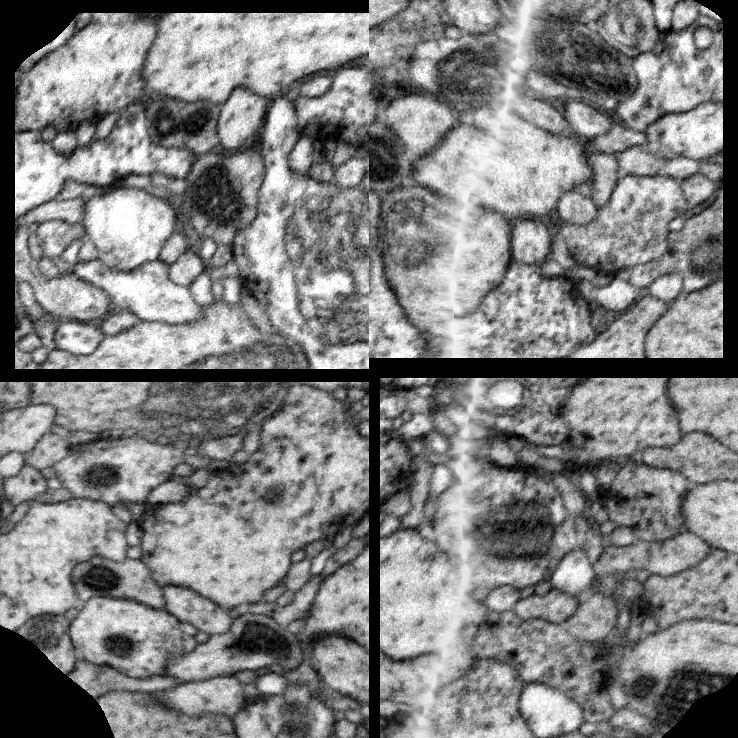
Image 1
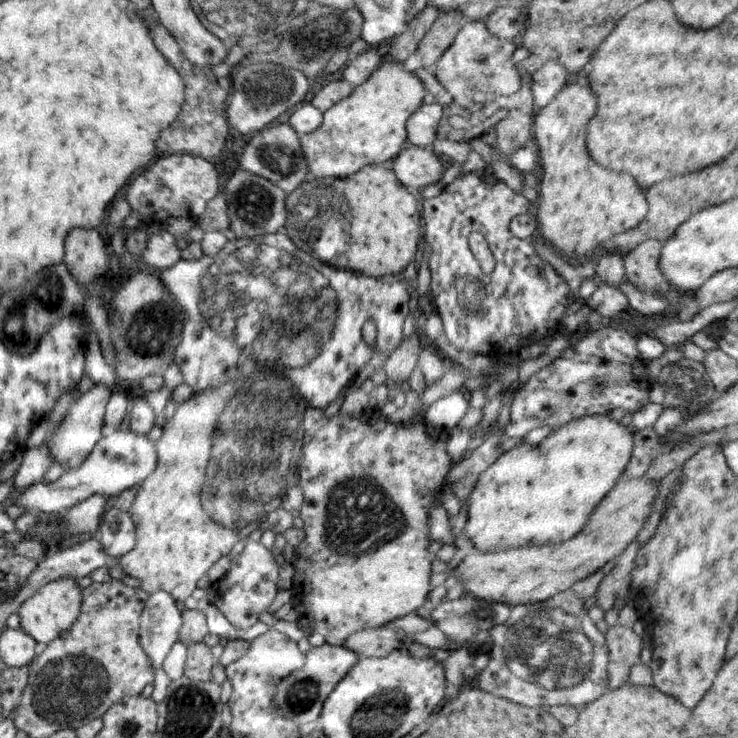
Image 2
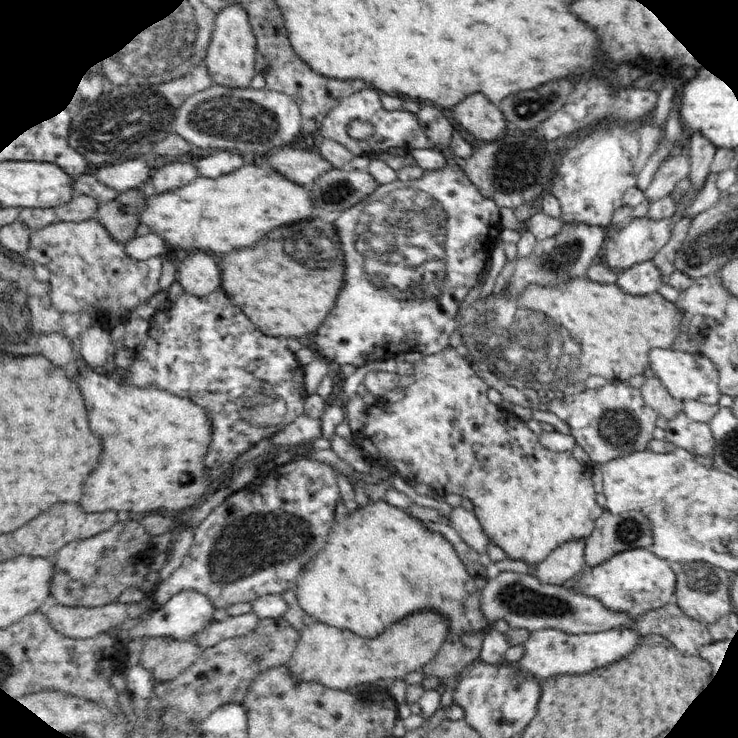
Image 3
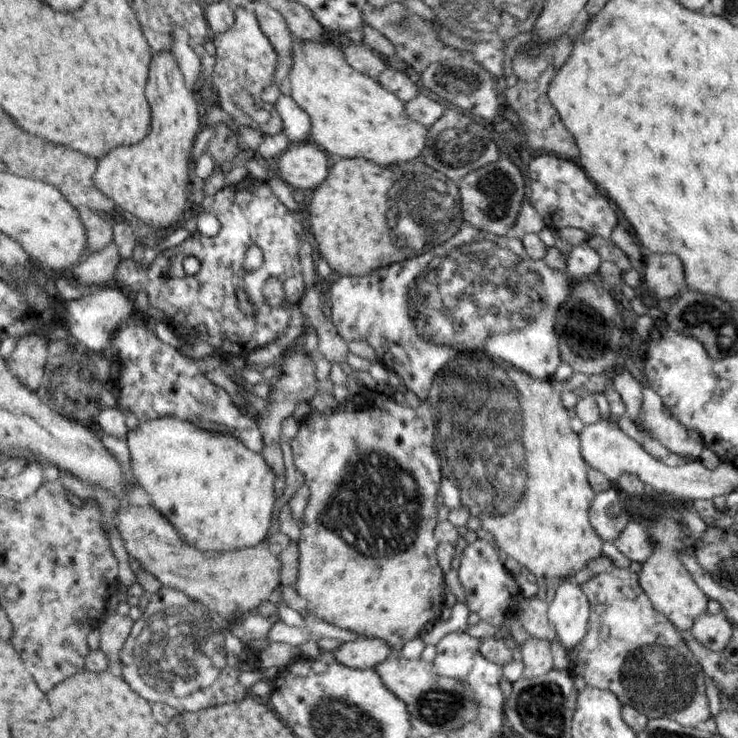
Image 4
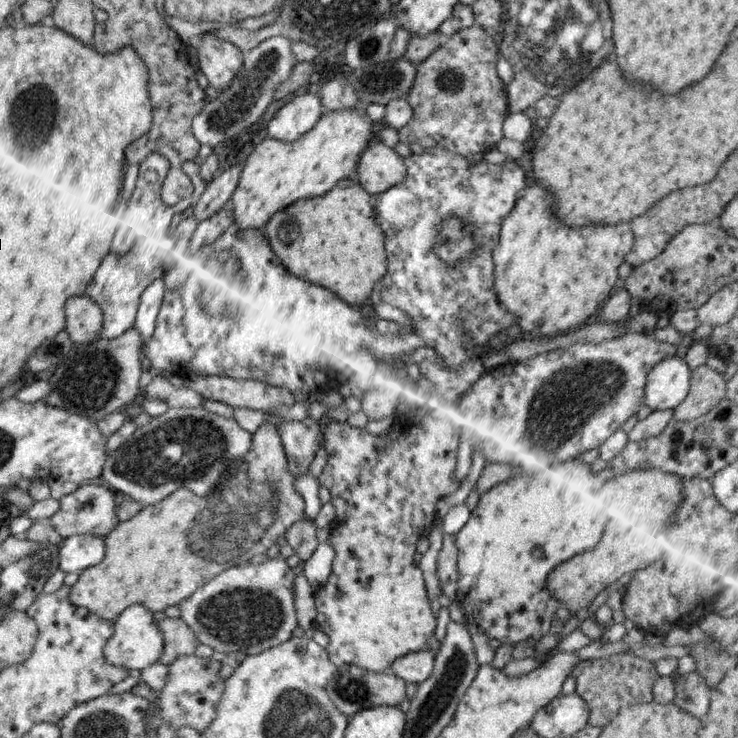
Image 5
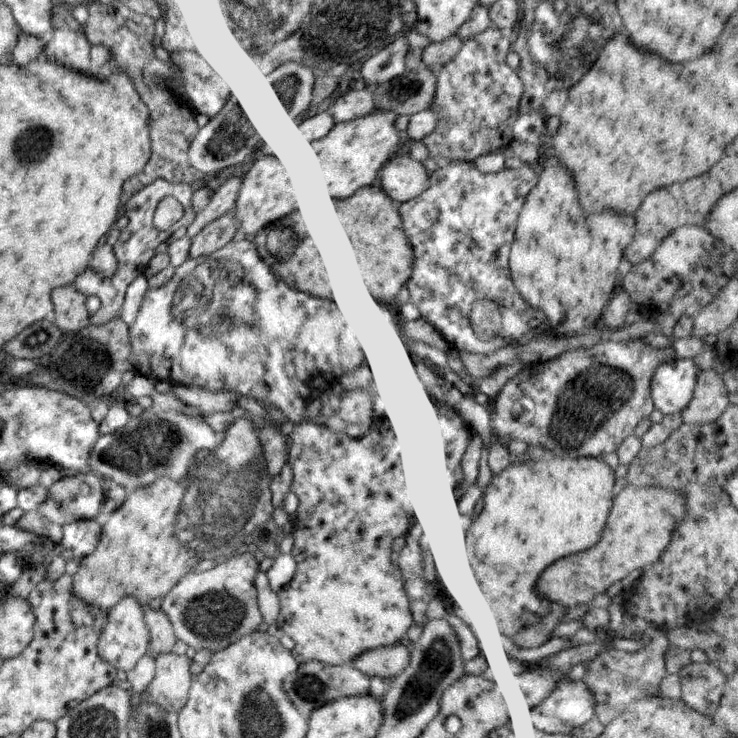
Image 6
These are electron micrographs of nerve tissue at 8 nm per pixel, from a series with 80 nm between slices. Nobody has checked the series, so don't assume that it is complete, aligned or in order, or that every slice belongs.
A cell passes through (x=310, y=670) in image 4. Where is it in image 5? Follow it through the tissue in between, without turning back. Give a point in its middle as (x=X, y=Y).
(x=373, y=737)

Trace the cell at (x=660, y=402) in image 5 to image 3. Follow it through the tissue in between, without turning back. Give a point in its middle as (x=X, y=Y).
(x=183, y=615)

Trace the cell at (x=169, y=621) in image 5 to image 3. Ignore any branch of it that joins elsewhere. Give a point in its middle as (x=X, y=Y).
(x=654, y=394)

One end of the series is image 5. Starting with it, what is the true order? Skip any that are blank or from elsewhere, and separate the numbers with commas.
5, 6, 3, 1, 2, 4

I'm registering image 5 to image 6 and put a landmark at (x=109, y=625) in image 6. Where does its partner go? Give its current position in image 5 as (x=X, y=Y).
(x=121, y=626)

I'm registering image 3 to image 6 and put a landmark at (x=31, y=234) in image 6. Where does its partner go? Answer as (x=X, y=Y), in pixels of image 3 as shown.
(x=447, y=39)

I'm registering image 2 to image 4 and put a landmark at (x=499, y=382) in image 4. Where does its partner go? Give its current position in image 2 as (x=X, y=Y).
(x=243, y=391)

